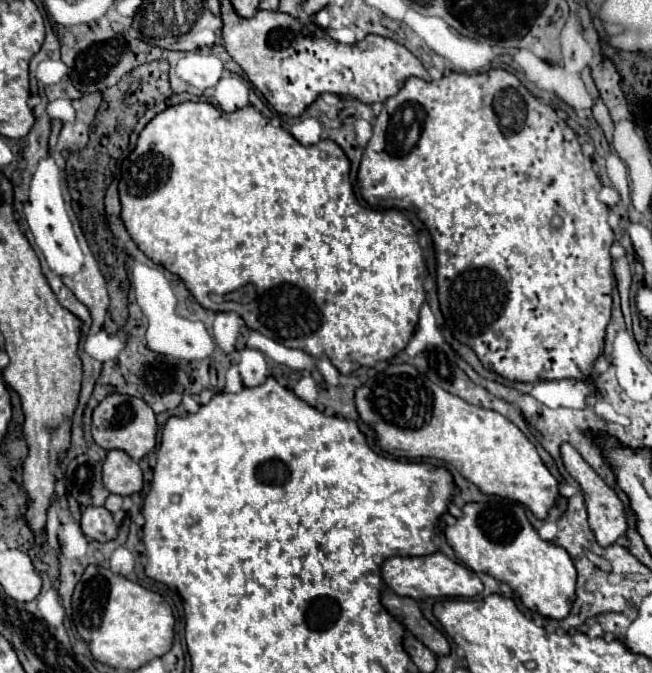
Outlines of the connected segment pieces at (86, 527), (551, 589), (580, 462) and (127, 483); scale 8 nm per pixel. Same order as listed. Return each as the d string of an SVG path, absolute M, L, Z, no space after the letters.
M88 507L82 513L80 525L82 525L82 533L88 539L112 541L118 535L118 527L112 519L112 513L106 507Z
M498 497L488 503L466 503L462 507L462 517L456 519L452 527L446 527L444 535L460 563L474 573L486 573L508 583L524 607L550 619L564 619L570 613L570 605L574 603L576 567L566 549L540 539L520 503Z
M564 443L560 447L560 453L562 453L562 461L564 461L564 467L566 471L580 483L582 487L582 493L584 493L584 503L586 503L586 509L588 509L588 525L596 537L596 541L600 545L612 545L616 541L622 541L622 537L626 535L626 515L624 515L624 507L622 507L622 501L618 499L618 495L614 493L614 489L610 489L596 473L594 469L590 469L590 465L586 465L586 461L582 459L582 455L570 445L570 443Z
M108 451L102 463L102 481L110 493L132 495L142 489L142 469L124 451Z

